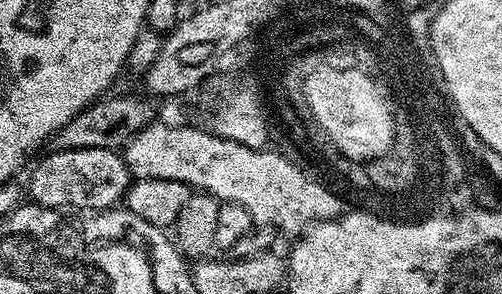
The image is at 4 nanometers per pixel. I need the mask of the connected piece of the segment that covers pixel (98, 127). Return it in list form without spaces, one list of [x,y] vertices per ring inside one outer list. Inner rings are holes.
[[[114,96],[111,100],[99,98],[85,108],[80,115],[72,118],[60,130],[47,138],[45,147],[50,152],[63,152],[64,150],[84,150],[85,148],[112,148],[115,150],[125,149],[132,137],[140,130],[155,123],[155,101],[150,98],[141,100],[138,96]]]

